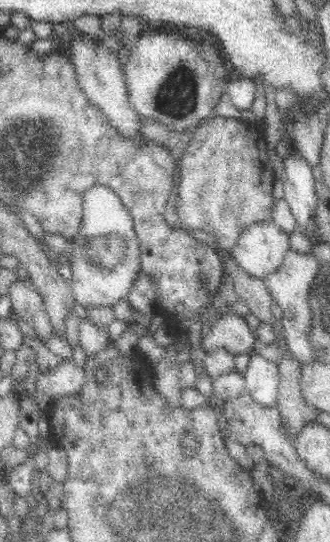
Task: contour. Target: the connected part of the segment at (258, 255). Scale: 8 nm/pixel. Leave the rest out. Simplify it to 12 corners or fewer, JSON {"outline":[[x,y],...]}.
{"outline":[[274,220],[249,226],[232,256],[252,278],[265,281],[292,251]]}

